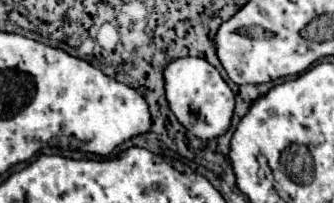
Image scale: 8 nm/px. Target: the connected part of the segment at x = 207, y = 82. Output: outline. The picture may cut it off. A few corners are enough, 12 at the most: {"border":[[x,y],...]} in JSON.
{"border":[[206,59],[164,69],[172,113],[192,135],[224,135],[234,93]]}

